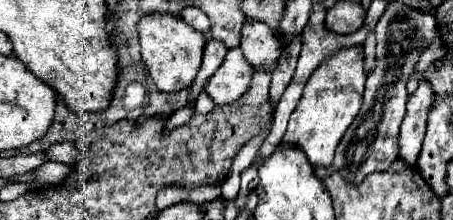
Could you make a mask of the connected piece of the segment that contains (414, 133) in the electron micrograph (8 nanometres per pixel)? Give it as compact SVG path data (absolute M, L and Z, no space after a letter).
M422 81L416 93L408 97L406 115L404 115L404 121L400 127L400 139L398 139L398 145L400 145L398 159L402 159L406 167L416 165L424 135L426 135L426 119L434 103L434 97L436 95L432 91L432 85L426 81Z

